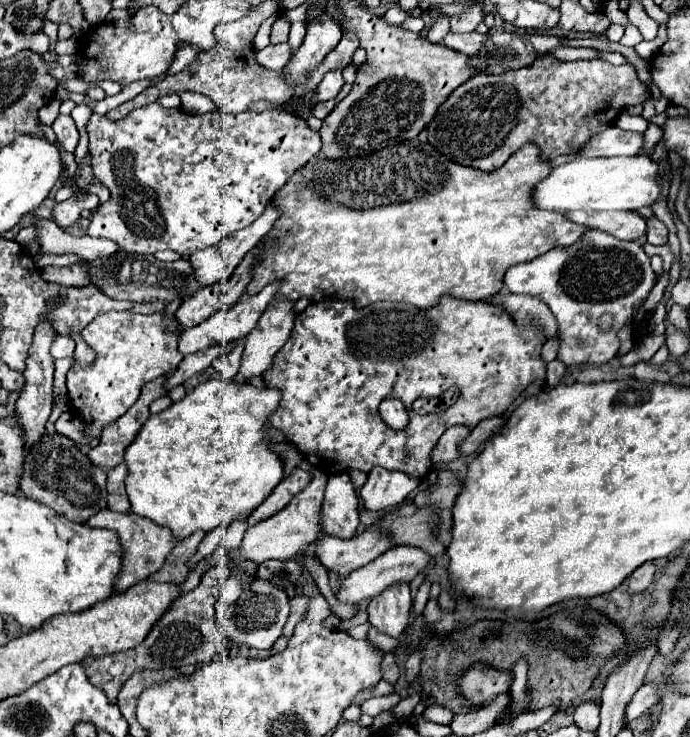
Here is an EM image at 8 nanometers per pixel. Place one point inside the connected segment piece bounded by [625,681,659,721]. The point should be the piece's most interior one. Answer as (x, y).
(647, 696)

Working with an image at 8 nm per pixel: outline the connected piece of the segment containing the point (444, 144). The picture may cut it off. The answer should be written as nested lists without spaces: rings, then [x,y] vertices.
[[[543,55],[535,59],[531,65],[515,71],[505,71],[499,75],[477,73],[467,83],[457,87],[441,105],[435,119],[429,123],[429,143],[447,159],[481,171],[499,169],[523,143],[528,142],[540,147],[541,159],[553,159],[579,151],[579,147],[583,147],[587,139],[597,135],[597,131],[605,131],[605,127],[611,127],[611,123],[619,117],[621,111],[625,111],[631,105],[643,103],[645,99],[645,85],[637,79],[637,73],[631,63],[611,65],[603,59],[559,61],[553,55]]]

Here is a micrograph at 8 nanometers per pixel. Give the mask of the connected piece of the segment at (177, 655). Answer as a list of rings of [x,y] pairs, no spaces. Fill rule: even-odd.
[[[219,563],[215,567],[211,567],[201,583],[185,593],[183,597],[179,597],[173,607],[155,623],[155,627],[151,629],[151,633],[147,635],[147,639],[129,649],[129,651],[121,651],[121,653],[113,653],[107,657],[89,657],[83,659],[81,665],[89,677],[89,683],[95,685],[97,689],[103,689],[109,703],[115,705],[117,695],[125,683],[125,679],[129,679],[135,671],[145,671],[145,669],[165,669],[165,667],[181,667],[181,665],[197,665],[197,663],[211,663],[213,657],[227,645],[227,639],[221,635],[219,627],[217,627],[217,619],[215,619],[215,601],[217,601],[217,591],[219,587],[227,581],[227,577],[231,575],[227,563]]]

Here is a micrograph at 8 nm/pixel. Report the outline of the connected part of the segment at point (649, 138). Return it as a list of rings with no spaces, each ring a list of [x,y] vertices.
[[[649,124],[649,127],[644,133],[645,145],[644,148],[647,150],[648,155],[653,152],[654,148],[661,140],[663,132],[658,125]]]

